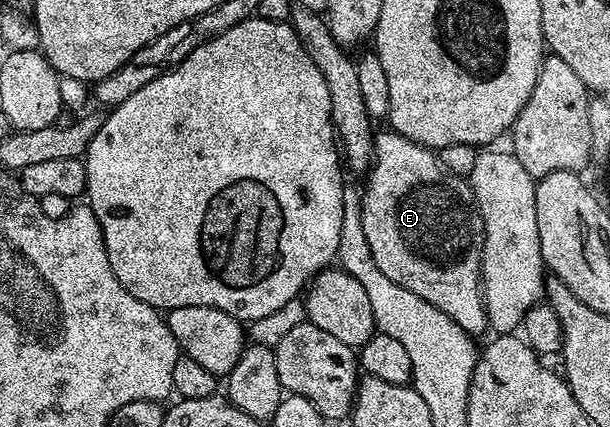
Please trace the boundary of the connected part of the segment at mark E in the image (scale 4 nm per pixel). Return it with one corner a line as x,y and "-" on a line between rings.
384,128
375,134
375,152
371,155
371,165
366,171
367,187
361,190
361,205
359,207
359,219
365,232
365,240
371,249
371,258
375,262
376,268
385,272
393,284
401,288
409,288
416,296
421,296
421,300
429,300
433,308
441,308
445,316
452,318
466,334
479,336
482,330
488,329
487,306
483,303
483,218
479,215
479,205
475,202
475,197
471,191
471,183
466,178
459,178
452,171
441,168
439,156
436,151
417,144
405,136
395,133
390,128

